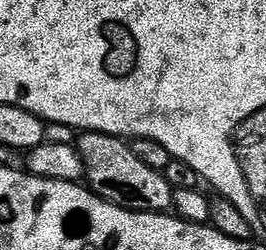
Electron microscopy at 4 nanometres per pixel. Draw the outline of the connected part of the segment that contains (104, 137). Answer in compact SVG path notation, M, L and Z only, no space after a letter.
M83 133L77 139L76 149L82 161L85 185L104 200L141 214L173 211L174 187L168 184L163 171L148 168L148 164L140 161L129 141L107 134Z

